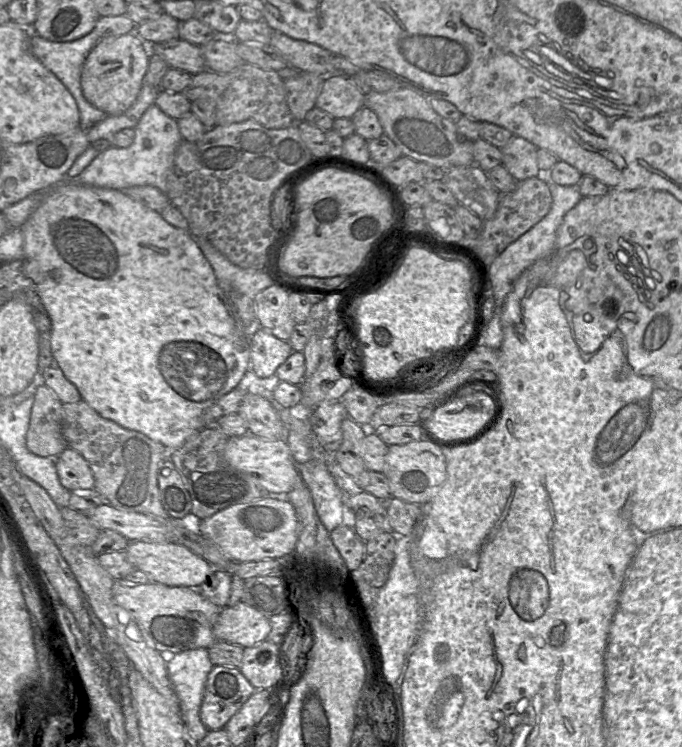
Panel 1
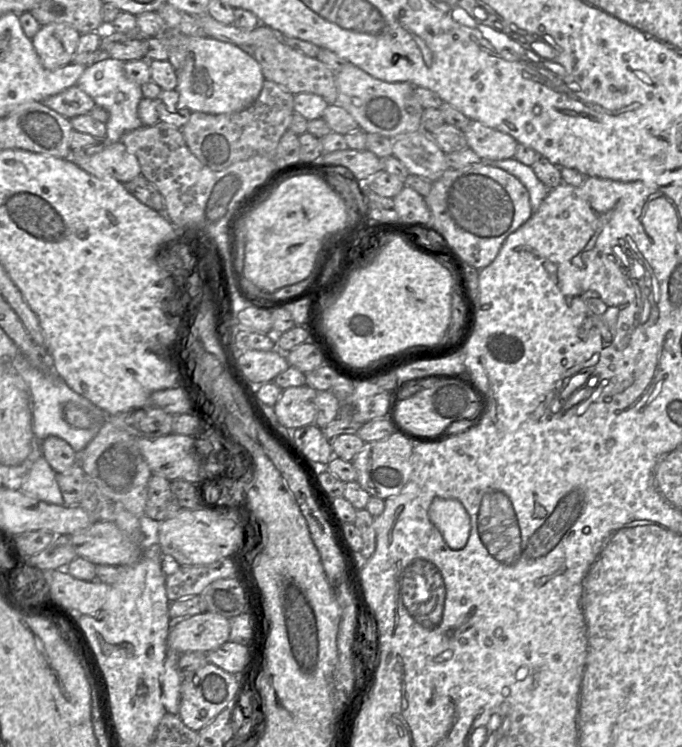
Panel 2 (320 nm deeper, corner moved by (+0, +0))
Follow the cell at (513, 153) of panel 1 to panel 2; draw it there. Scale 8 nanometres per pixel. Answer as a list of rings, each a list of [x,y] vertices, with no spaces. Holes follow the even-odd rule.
[[[471,120],[464,131],[467,145],[482,161],[514,158],[518,142],[509,134]]]

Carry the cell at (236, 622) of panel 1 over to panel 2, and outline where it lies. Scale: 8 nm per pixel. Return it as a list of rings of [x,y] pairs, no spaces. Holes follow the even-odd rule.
[[[206,611],[174,621],[168,633],[167,645],[179,654],[193,651],[207,653],[229,641],[229,636],[229,619]]]

